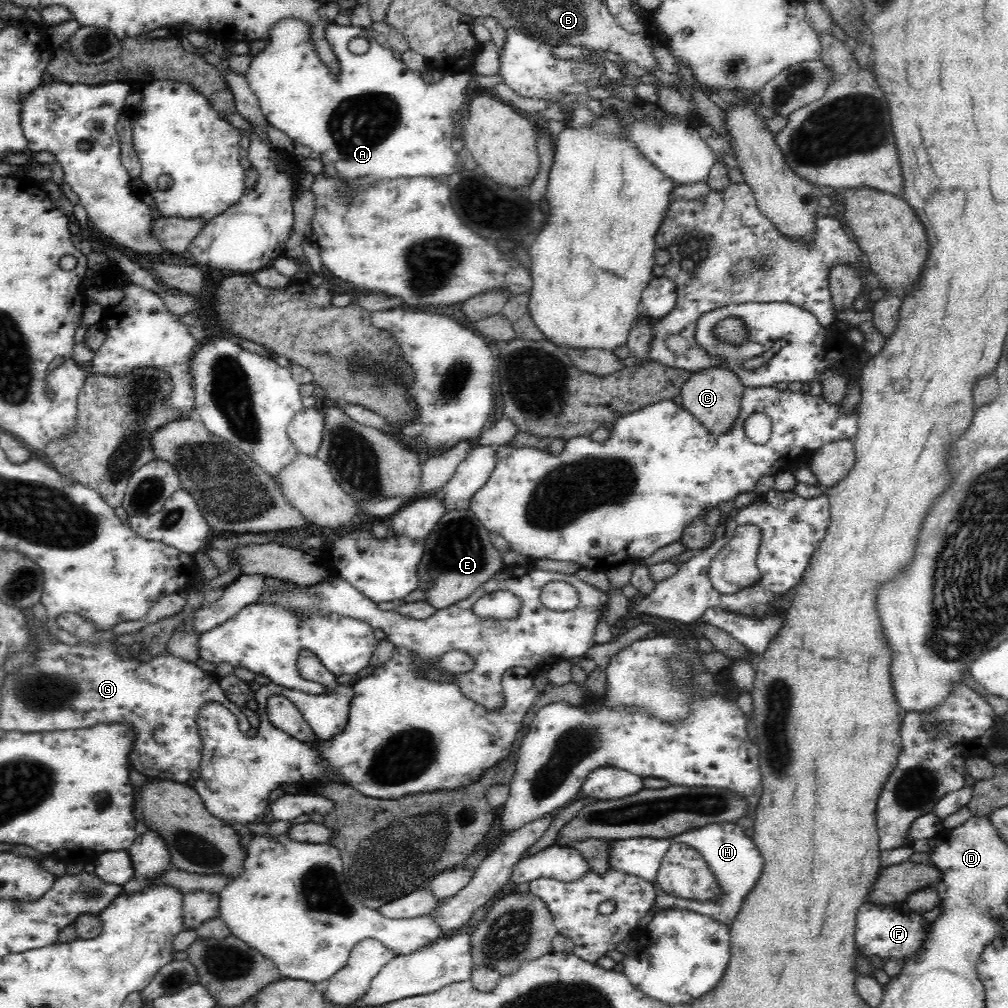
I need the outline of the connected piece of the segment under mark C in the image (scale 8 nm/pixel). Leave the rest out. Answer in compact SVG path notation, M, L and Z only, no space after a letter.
M710 366L701 373L693 375L681 386L679 403L692 413L695 420L699 421L708 432L714 435L723 435L732 430L734 422L739 418L741 398L744 385L740 379L726 367Z

